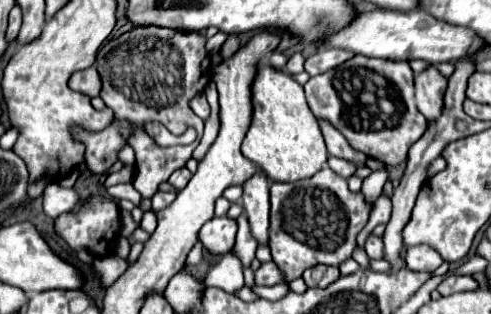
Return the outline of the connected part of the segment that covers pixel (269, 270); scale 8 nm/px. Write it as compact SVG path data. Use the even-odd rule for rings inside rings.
M273 261L271 263L263 263L255 271L255 283L257 285L277 285L277 283L283 283L283 273L279 271L279 267Z

